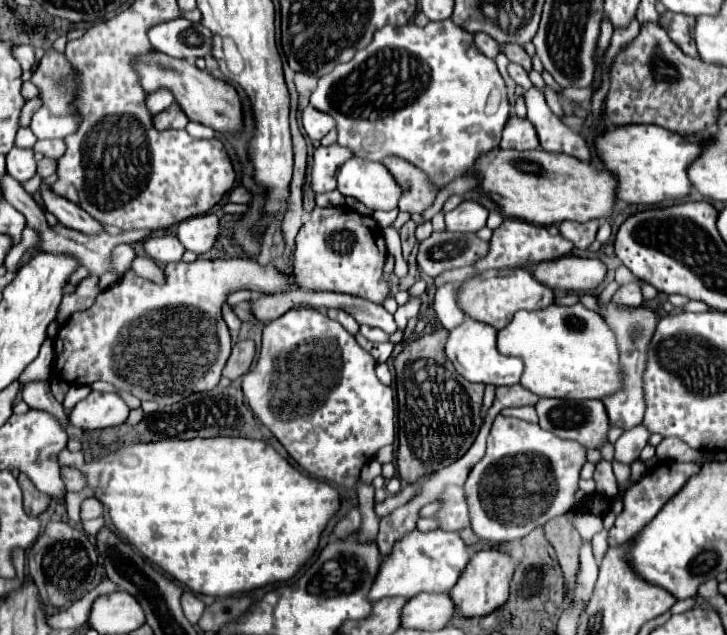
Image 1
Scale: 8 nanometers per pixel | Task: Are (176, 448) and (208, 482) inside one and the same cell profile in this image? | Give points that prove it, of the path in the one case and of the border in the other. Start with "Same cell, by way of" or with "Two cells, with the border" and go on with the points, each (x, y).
Same cell, by way of (183, 472)

